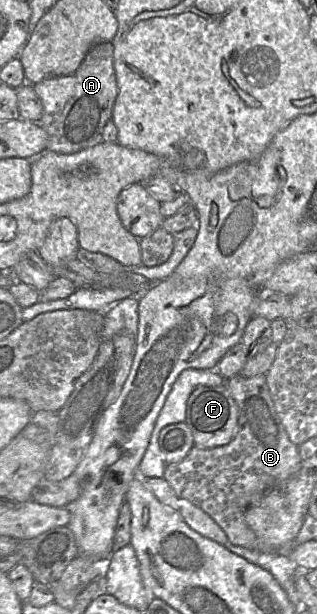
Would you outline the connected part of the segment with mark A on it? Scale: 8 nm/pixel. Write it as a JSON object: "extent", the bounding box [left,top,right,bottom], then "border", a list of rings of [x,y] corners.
{"extent":[33,42,118,154],"border":[[[112,42],[96,44],[89,50],[73,74],[49,78],[33,85],[34,91],[43,105],[43,116],[38,123],[48,135],[48,151],[73,154],[95,146],[102,141],[103,128],[112,118],[114,103],[118,95],[113,56]]]}

